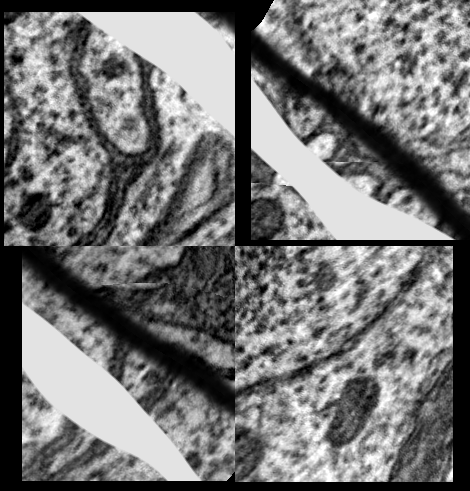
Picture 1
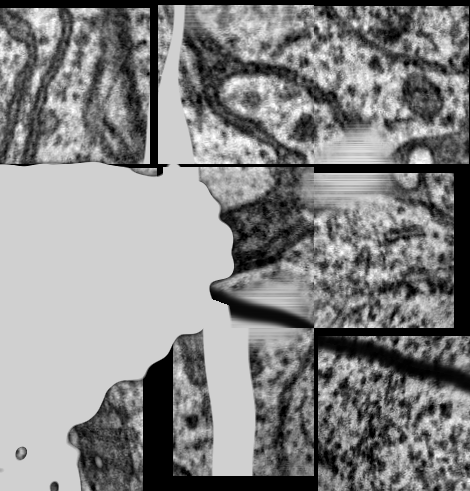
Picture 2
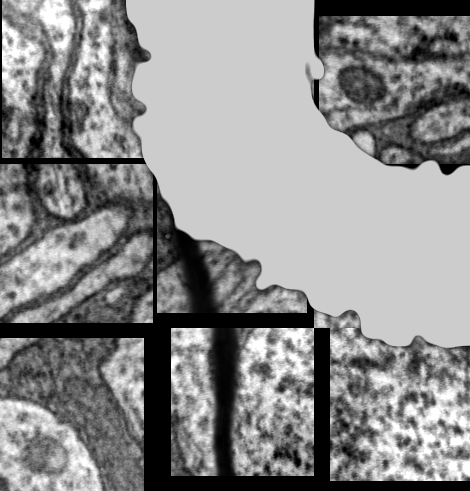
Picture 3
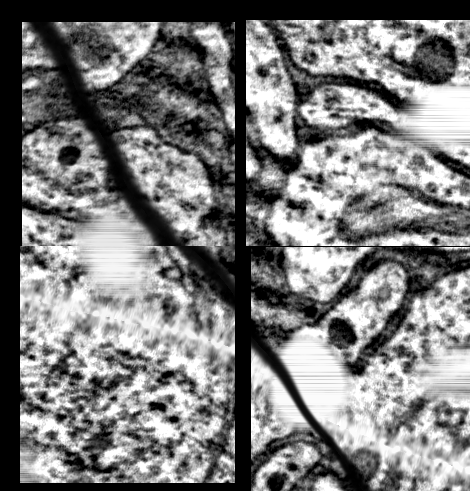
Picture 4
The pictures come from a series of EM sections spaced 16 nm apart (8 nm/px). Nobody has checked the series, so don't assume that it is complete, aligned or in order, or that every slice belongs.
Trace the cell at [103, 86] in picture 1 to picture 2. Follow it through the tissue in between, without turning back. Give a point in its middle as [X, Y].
[312, 128]

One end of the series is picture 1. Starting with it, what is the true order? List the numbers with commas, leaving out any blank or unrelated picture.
1, 2, 3, 4

